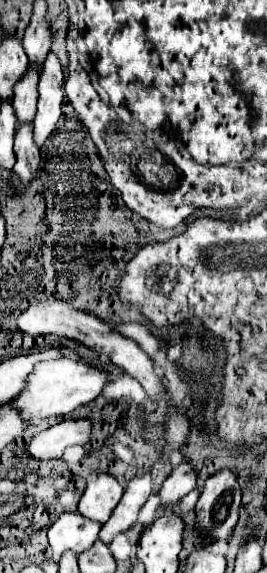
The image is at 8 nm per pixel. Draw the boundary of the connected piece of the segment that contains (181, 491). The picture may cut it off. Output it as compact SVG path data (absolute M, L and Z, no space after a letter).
M190 462L178 464L160 488L162 504L172 504L176 500L182 500L192 488L196 488L196 480L198 480L198 472Z

